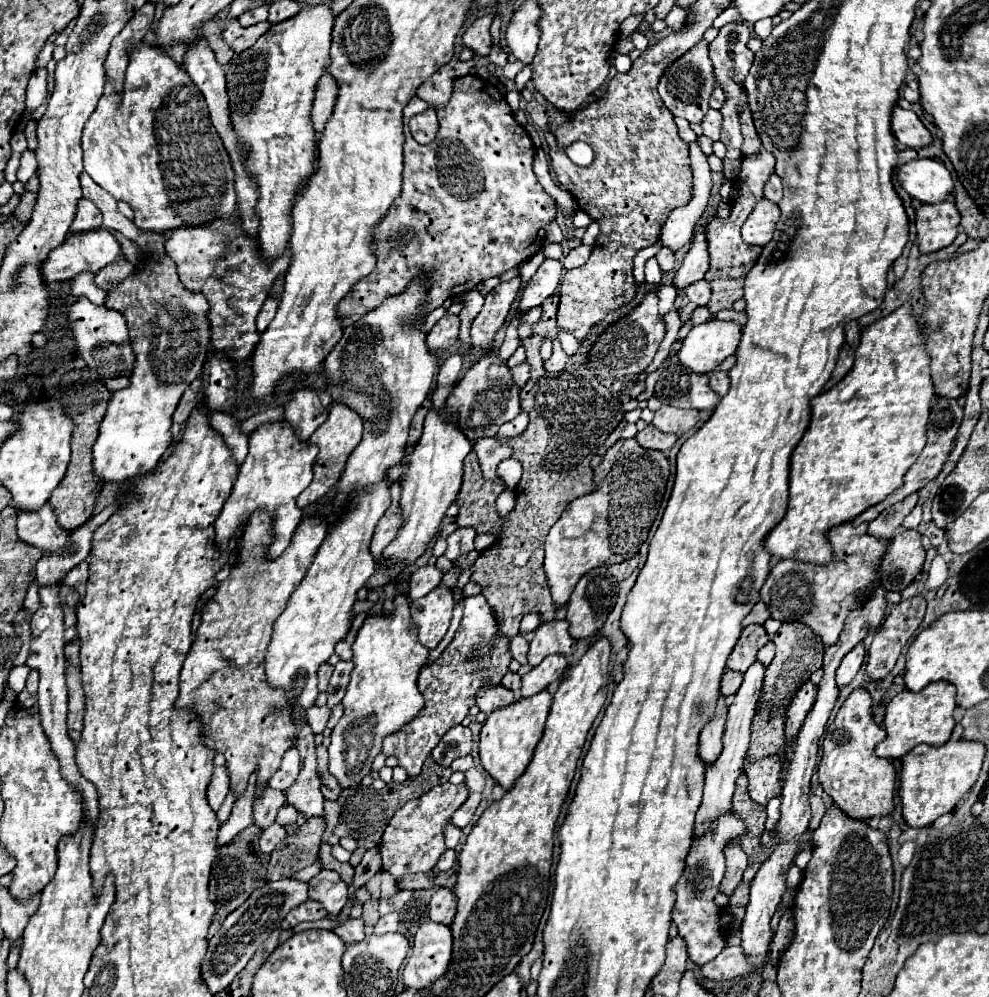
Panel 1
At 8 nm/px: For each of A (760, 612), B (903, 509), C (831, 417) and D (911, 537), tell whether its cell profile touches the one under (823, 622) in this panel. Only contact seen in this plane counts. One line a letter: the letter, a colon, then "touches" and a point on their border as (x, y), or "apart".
A: touches (767, 606)
B: touches (874, 535)
C: touches (829, 545)
D: touches (881, 559)

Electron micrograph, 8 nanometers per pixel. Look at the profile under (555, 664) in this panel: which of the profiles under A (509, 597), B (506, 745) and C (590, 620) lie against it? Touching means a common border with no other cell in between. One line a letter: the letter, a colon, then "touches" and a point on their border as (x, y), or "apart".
A: apart
B: touches (533, 695)
C: apart

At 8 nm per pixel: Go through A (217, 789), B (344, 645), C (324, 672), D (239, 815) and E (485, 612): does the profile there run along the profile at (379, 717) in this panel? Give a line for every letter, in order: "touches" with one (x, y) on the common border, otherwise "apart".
A: apart
B: touches (352, 645)
C: apart
D: apart
E: touches (417, 714)

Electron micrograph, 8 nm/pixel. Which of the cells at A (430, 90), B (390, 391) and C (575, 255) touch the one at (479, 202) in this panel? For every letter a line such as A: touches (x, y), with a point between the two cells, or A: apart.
A: touches (451, 95)
B: touches (400, 293)
C: apart

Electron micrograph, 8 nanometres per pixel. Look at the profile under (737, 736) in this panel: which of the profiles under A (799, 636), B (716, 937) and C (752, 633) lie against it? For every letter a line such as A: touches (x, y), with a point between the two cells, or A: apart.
A: touches (755, 712)
B: touches (712, 823)
C: touches (749, 667)

